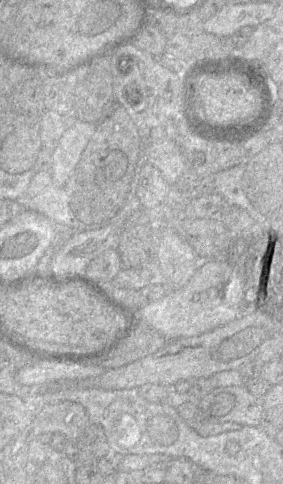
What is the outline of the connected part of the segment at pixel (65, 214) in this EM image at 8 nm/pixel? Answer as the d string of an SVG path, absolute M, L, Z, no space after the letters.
M37 172L28 188L16 199L25 210L35 211L59 228L71 228L73 231L99 229L101 226L86 226L73 214L69 206L69 197L63 187L57 186L50 172Z

